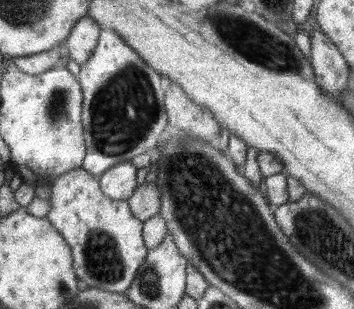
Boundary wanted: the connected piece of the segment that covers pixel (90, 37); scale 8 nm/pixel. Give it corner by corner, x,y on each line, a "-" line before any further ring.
83,16
79,19
64,43
69,49
69,59
79,66
85,64
98,44
101,31
99,24
92,17

